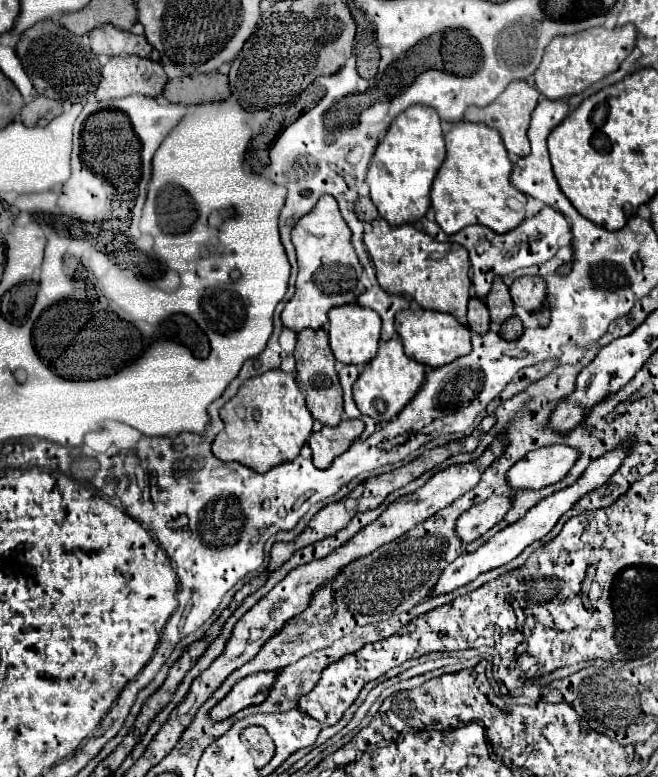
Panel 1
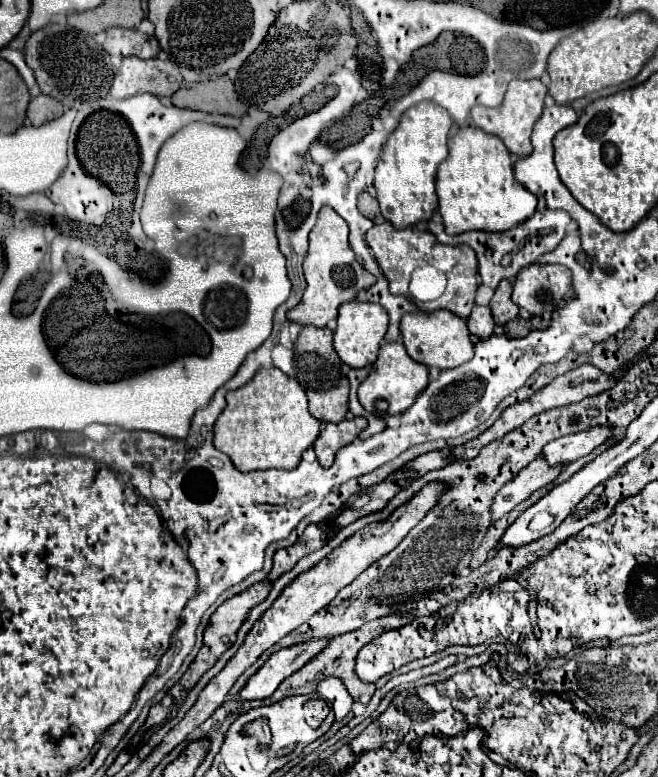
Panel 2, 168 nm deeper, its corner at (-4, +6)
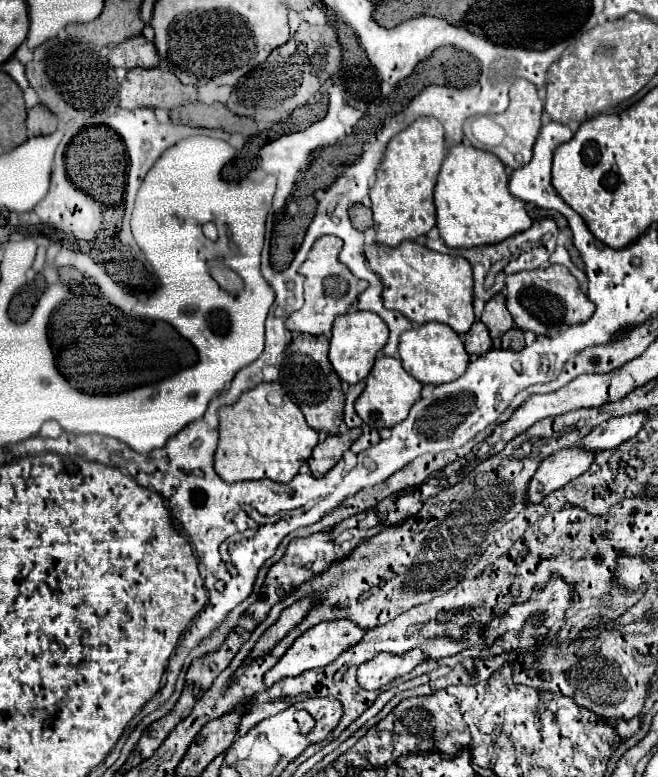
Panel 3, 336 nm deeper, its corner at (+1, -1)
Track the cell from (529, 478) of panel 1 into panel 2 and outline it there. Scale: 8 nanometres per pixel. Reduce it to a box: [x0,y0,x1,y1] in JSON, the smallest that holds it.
[540,427,612,465]

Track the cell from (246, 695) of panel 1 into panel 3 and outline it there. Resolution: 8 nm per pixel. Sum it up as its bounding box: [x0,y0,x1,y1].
[265,620,365,688]

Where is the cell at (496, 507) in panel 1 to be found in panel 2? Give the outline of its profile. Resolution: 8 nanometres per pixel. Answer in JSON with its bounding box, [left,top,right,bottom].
[490,459,560,523]

